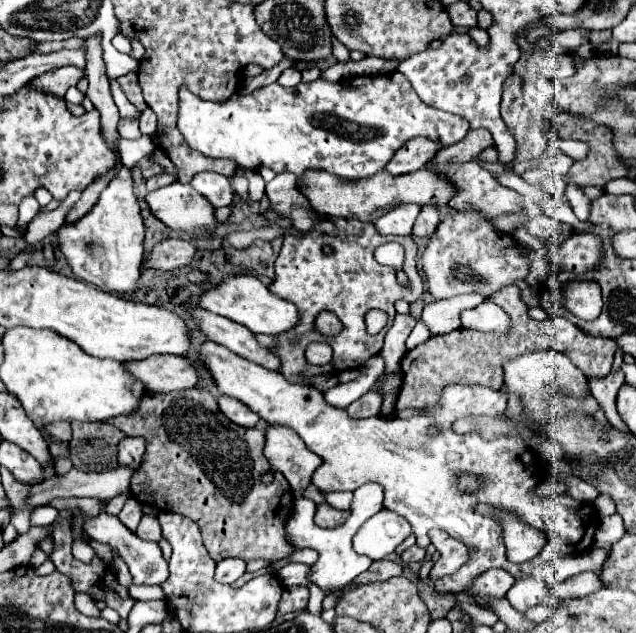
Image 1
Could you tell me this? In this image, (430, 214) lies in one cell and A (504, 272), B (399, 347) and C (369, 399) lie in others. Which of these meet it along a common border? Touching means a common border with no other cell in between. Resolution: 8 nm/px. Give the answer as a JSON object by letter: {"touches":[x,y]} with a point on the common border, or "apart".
{"A":{"touches":[436,227]},"B":"apart","C":"apart"}

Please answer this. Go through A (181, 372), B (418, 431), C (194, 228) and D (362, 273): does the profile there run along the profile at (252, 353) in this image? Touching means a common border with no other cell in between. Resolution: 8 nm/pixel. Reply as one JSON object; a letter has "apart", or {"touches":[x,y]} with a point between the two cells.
{"A":"apart","B":{"touches":[243,356]},"C":"apart","D":{"touches":[278,358]}}

